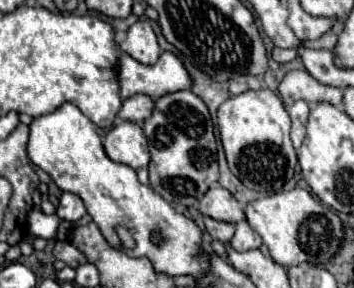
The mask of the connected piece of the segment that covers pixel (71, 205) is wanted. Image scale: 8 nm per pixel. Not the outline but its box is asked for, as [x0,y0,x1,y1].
[57,193,87,223]

